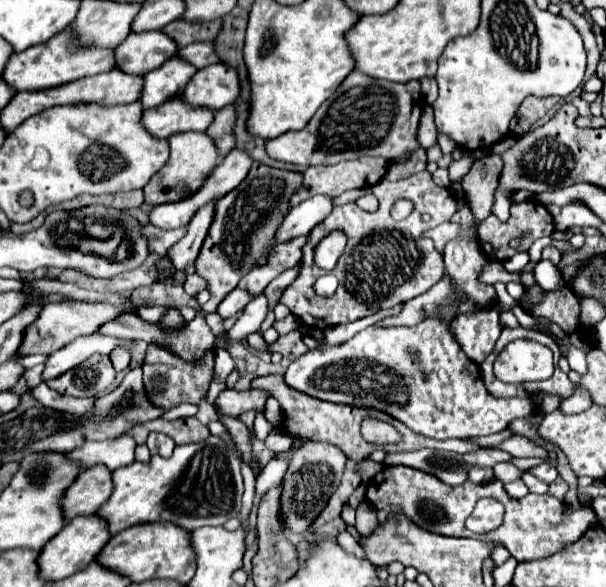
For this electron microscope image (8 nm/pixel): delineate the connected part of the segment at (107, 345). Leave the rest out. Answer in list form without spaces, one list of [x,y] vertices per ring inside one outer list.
[[[85,335],[75,339],[73,343],[65,345],[63,349],[55,351],[53,355],[47,357],[45,361],[45,369],[43,369],[43,381],[51,381],[59,375],[63,375],[65,371],[77,367],[79,363],[83,363],[87,357],[101,353],[101,355],[109,355],[115,347],[131,347],[131,341],[123,341],[123,339],[115,339],[115,337],[105,337],[105,335]]]

